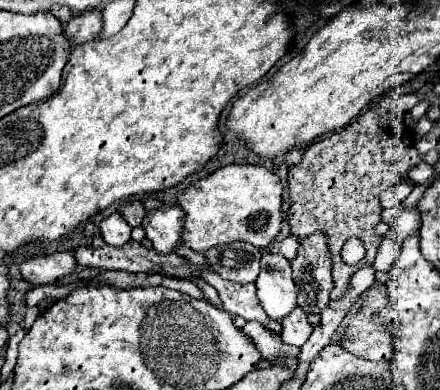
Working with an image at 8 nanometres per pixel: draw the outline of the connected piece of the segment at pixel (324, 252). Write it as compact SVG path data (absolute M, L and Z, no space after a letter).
M313 233L309 239L303 239L291 265L299 307L307 313L321 313L327 307L329 293L333 289L331 259L325 235Z

